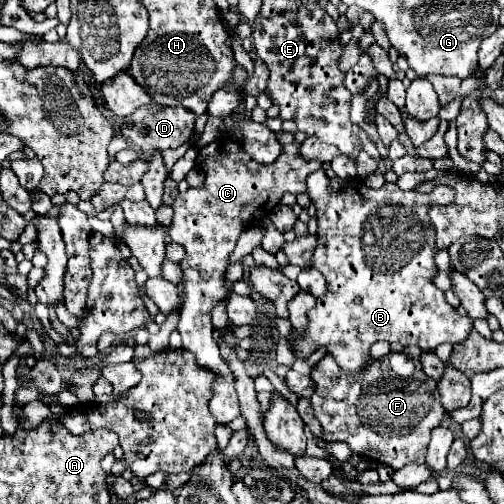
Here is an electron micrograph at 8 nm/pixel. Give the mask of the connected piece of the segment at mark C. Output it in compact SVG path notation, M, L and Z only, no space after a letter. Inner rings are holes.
M276 133L282 151L278 159L270 165L256 163L244 149L228 137L218 137L210 145L198 149L198 165L204 171L204 184L200 188L189 188L174 201L174 219L170 225L172 241L186 249L186 259L182 261L184 271L184 307L180 311L178 331L182 335L182 347L192 351L196 363L214 375L220 375L212 385L210 413L216 423L230 423L240 415L240 403L234 387L234 373L228 361L220 355L218 343L212 339L210 313L214 305L228 297L224 285L224 273L228 269L228 257L236 247L240 233L258 219L270 215L270 211L280 203L284 193L306 193L308 173L322 167L318 159L304 159L300 155L300 143L292 133ZM214 243L214 249L208 249Z

